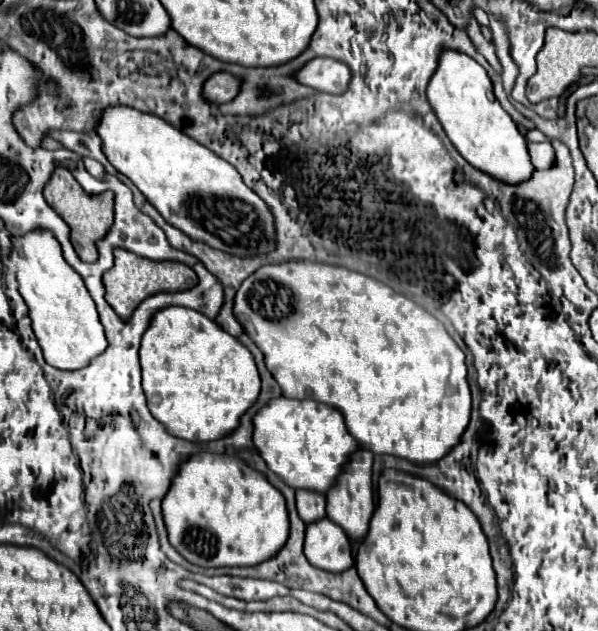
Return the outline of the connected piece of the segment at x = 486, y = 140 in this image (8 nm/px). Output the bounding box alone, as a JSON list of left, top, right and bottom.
[428,50,536,186]

